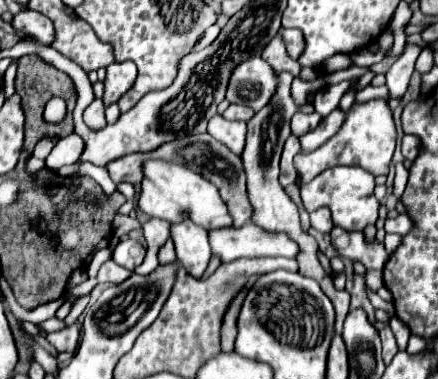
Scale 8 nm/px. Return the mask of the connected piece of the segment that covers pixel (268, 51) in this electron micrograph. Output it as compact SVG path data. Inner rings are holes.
M277 34L277 36L263 48L261 56L263 56L263 60L267 60L267 62L271 64L273 70L287 70L287 72L291 72L293 76L299 76L299 72L301 72L301 68L303 68L297 60L289 58L281 34Z

